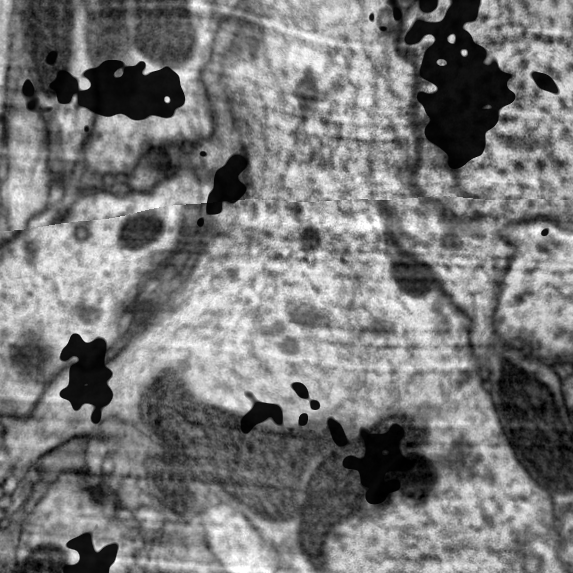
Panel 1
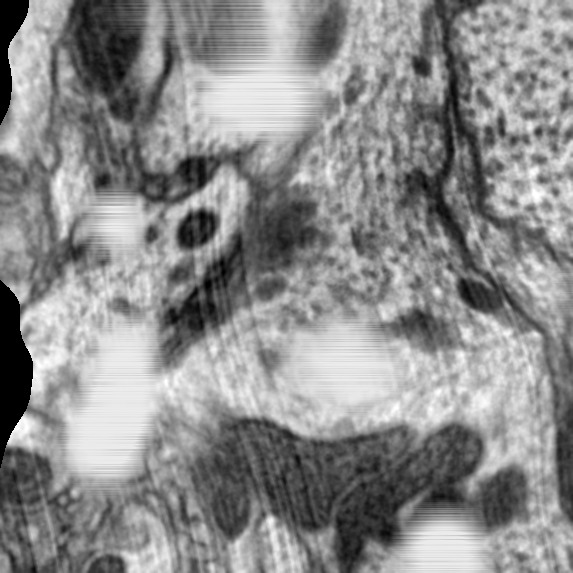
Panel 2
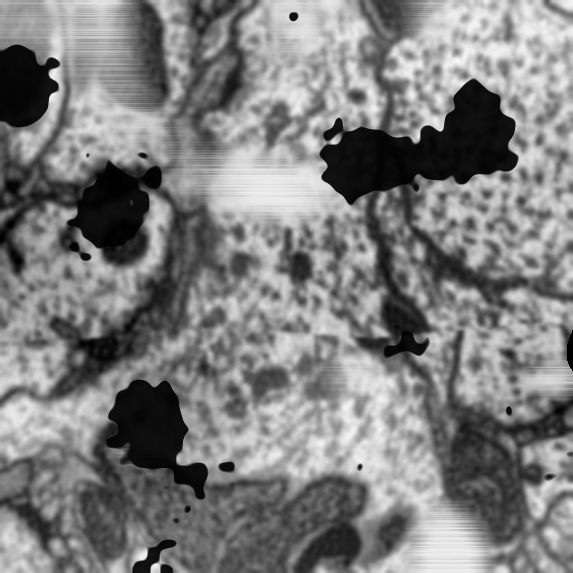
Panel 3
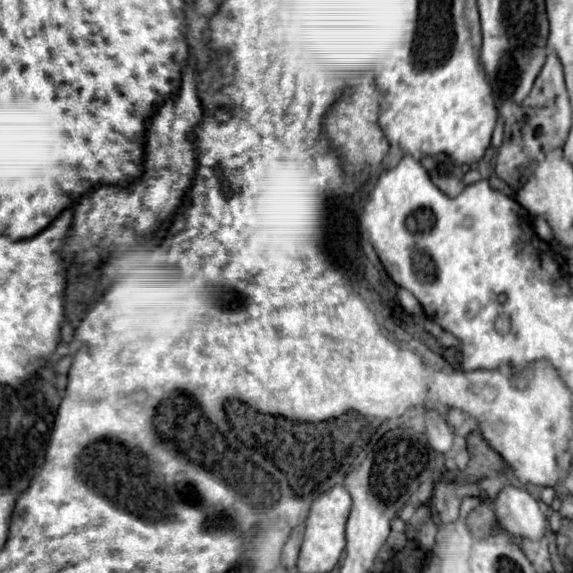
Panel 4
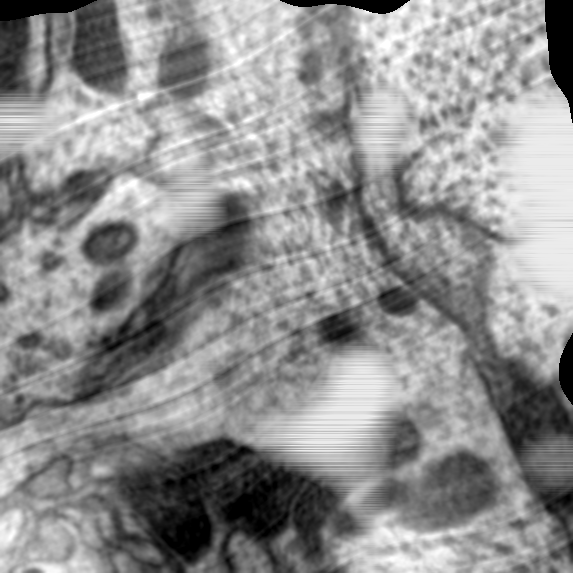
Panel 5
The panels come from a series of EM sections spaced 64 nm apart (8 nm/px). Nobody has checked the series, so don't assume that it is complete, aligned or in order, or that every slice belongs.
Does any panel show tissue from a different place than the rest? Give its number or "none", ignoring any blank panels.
none

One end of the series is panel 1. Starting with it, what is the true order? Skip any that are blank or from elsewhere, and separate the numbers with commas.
1, 3, 2, 5, 4

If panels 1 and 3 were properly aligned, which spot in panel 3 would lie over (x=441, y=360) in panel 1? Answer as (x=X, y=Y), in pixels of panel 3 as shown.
(x=393, y=422)

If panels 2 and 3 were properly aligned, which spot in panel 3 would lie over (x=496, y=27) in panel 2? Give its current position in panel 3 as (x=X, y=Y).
(x=434, y=52)

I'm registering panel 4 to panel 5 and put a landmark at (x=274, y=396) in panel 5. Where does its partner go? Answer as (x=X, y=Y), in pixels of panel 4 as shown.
(x=300, y=371)

